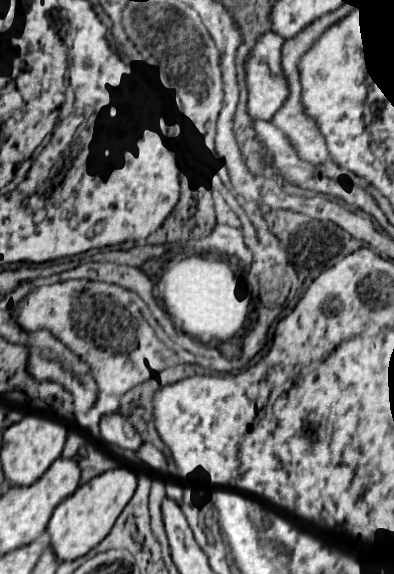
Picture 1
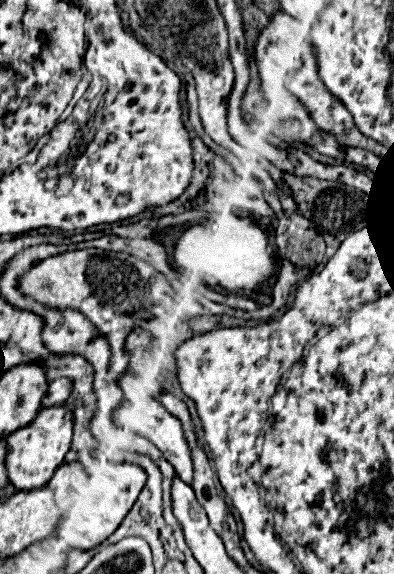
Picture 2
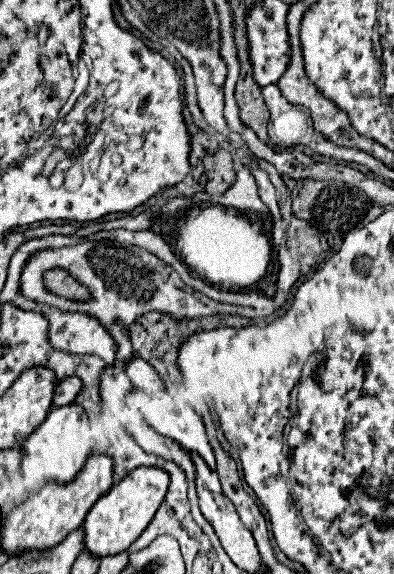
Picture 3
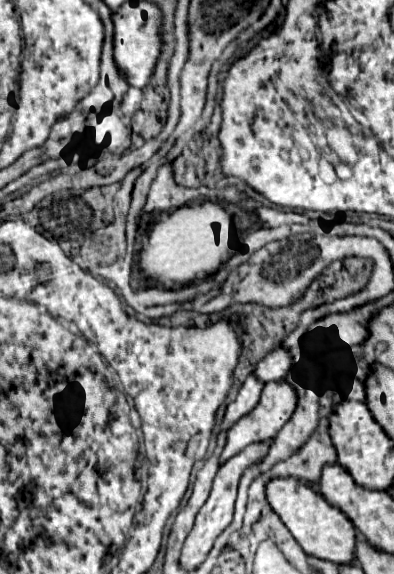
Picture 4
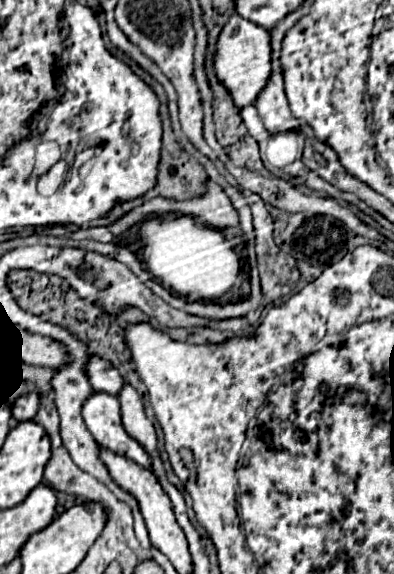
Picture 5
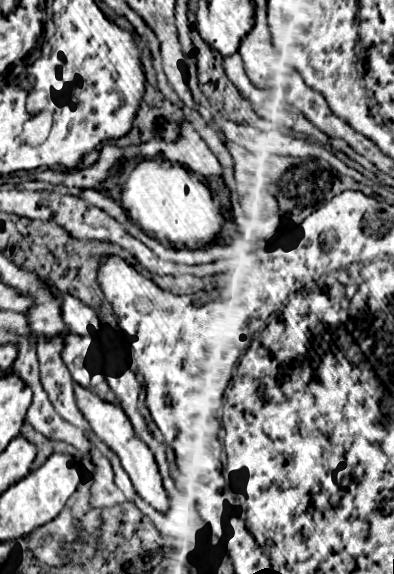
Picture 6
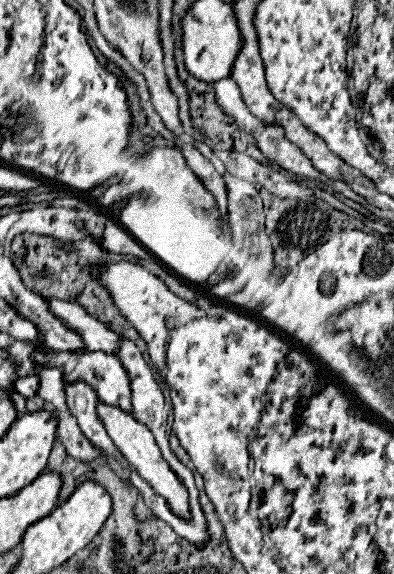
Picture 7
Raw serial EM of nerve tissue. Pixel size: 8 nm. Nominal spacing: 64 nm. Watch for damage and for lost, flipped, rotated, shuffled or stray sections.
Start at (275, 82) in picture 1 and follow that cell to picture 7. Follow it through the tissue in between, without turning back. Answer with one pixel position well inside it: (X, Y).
(212, 43)

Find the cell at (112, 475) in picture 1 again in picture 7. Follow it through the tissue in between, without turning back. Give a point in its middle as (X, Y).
(72, 527)

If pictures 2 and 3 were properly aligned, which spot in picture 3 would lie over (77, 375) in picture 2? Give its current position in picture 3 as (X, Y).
(94, 371)

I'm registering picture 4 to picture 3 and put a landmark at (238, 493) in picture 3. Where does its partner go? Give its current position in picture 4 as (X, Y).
(190, 503)

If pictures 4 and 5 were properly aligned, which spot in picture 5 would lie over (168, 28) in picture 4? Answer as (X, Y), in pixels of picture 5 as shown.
(224, 50)

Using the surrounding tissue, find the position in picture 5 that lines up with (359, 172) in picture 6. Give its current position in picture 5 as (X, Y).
(367, 227)

